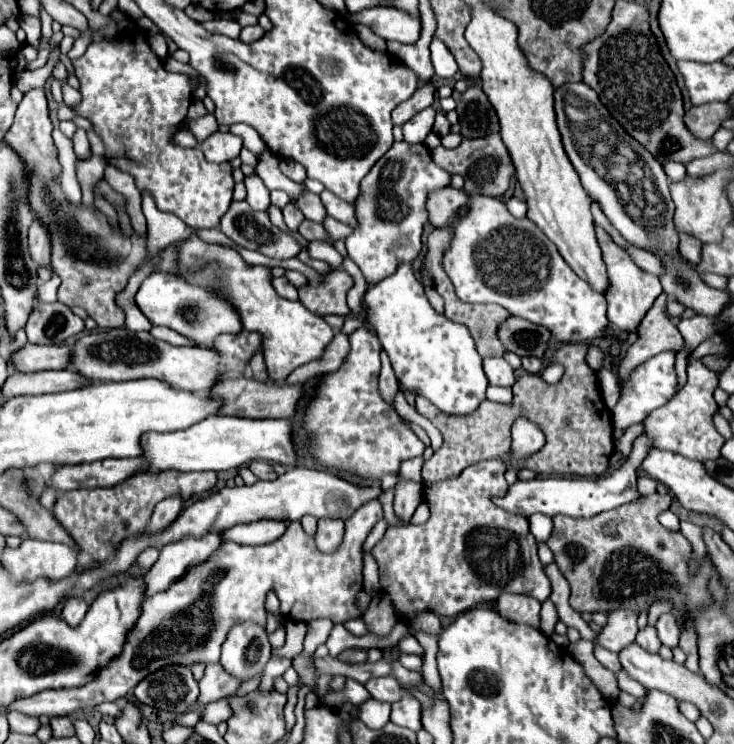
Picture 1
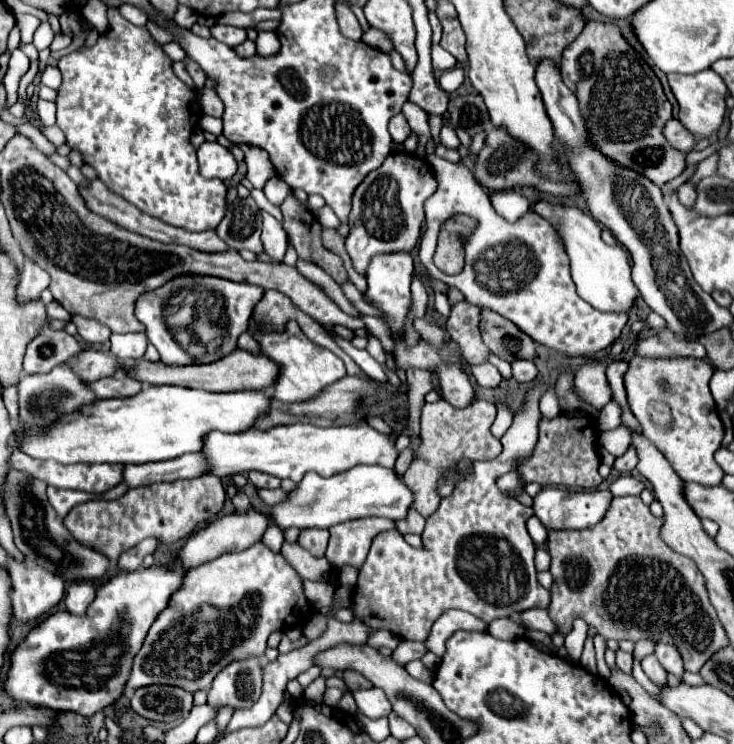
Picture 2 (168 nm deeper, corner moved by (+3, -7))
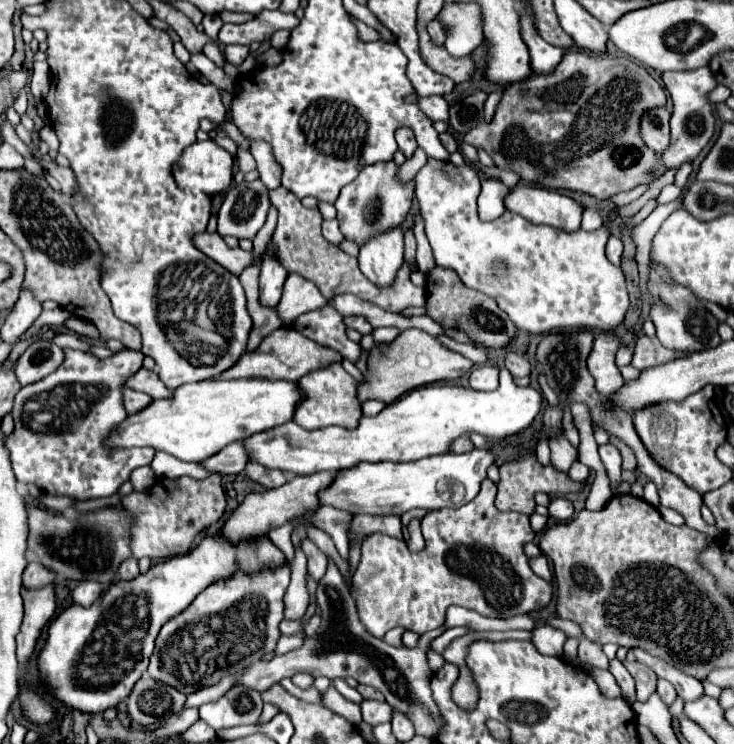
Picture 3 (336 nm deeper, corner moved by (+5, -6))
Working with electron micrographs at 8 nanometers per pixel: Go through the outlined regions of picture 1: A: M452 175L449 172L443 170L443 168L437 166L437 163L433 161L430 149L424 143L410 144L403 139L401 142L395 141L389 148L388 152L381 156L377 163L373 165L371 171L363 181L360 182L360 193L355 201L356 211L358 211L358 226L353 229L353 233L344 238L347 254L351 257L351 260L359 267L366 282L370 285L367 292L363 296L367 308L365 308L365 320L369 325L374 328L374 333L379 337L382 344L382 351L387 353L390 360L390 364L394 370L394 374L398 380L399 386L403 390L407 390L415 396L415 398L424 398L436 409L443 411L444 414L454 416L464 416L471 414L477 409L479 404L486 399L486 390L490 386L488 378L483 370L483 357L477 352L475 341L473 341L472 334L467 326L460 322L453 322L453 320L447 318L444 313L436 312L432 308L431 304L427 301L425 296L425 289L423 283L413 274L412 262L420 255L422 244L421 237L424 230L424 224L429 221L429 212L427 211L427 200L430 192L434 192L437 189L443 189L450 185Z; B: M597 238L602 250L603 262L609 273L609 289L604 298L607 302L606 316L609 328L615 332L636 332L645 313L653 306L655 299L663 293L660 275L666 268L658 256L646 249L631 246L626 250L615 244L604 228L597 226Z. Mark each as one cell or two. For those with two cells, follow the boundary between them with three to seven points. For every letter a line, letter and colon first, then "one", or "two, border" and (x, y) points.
A: two, border (410, 265), (403, 263), (393, 273), (370, 285)
B: two, border (626, 249), (626, 252), (642, 269), (659, 275)

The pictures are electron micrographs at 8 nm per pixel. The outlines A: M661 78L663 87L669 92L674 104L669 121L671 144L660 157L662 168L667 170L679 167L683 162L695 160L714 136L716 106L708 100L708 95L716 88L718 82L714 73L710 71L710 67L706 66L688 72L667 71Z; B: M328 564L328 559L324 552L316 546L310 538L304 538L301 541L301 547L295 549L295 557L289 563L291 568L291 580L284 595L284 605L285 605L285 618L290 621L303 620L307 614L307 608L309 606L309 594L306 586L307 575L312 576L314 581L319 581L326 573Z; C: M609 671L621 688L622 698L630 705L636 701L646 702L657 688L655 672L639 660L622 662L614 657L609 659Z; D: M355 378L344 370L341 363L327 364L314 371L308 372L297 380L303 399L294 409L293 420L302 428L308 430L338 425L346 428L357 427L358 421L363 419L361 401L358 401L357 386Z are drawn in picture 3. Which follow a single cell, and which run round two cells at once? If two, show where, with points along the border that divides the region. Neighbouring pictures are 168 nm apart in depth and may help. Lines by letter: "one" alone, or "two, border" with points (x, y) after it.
A: one
B: two, border (301, 547), (306, 558), (307, 574)
C: two, border (623, 662), (623, 665), (634, 680), (637, 700)
D: one

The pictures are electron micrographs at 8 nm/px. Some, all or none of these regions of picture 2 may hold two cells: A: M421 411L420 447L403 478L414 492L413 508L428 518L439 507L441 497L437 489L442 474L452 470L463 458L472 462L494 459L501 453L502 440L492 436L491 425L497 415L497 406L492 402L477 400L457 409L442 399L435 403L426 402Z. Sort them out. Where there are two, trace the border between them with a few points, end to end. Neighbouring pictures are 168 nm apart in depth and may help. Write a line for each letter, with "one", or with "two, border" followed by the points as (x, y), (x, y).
A: one

